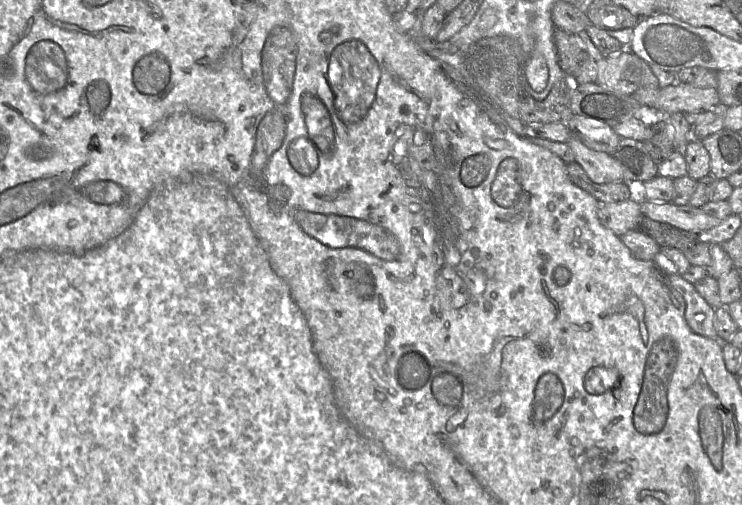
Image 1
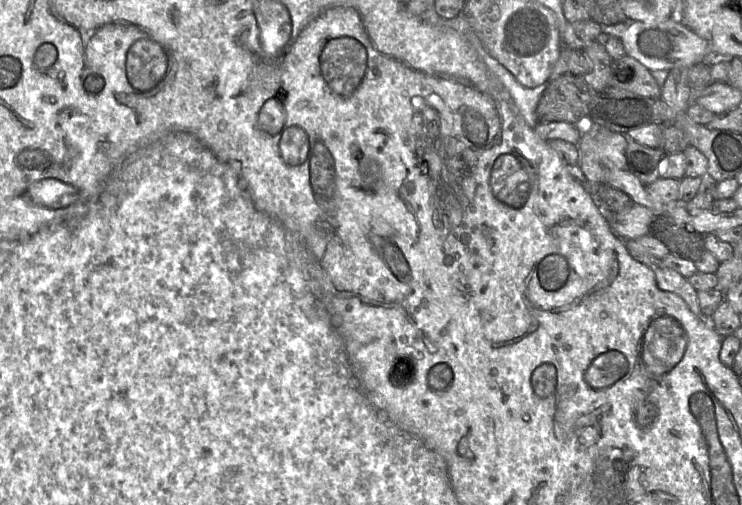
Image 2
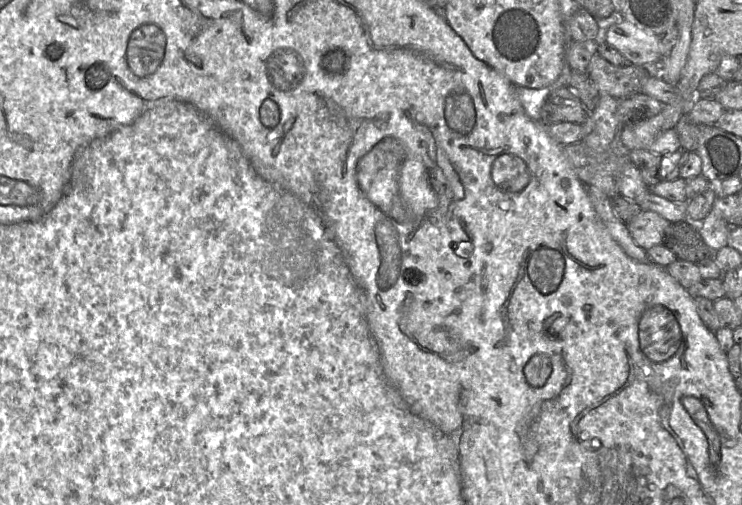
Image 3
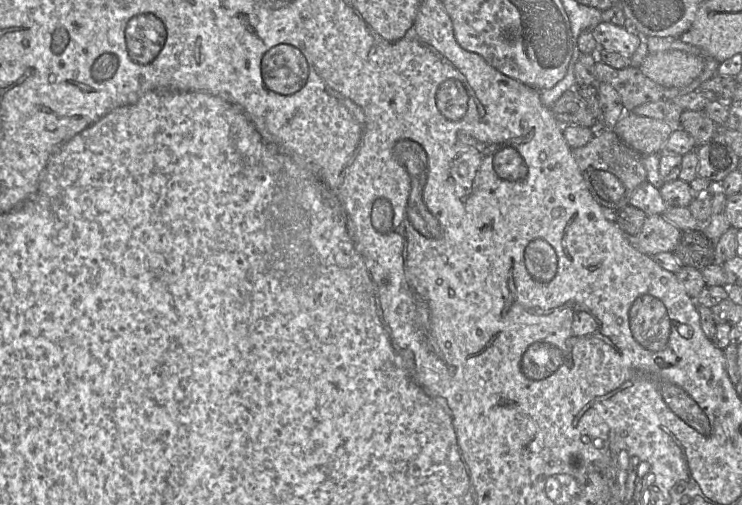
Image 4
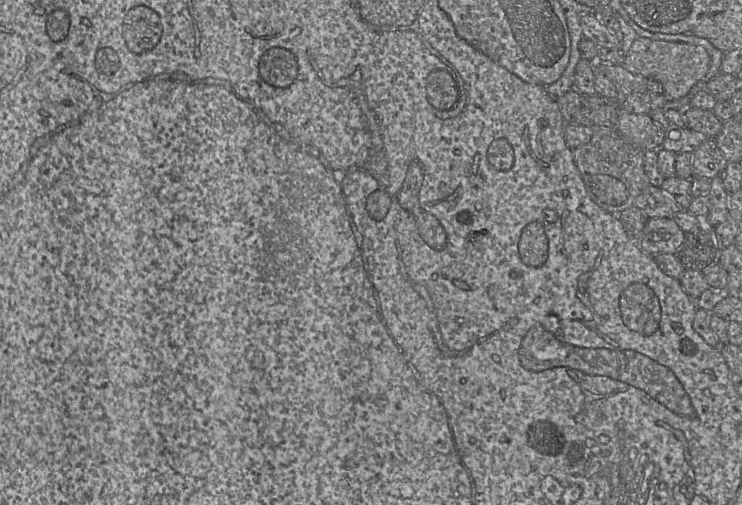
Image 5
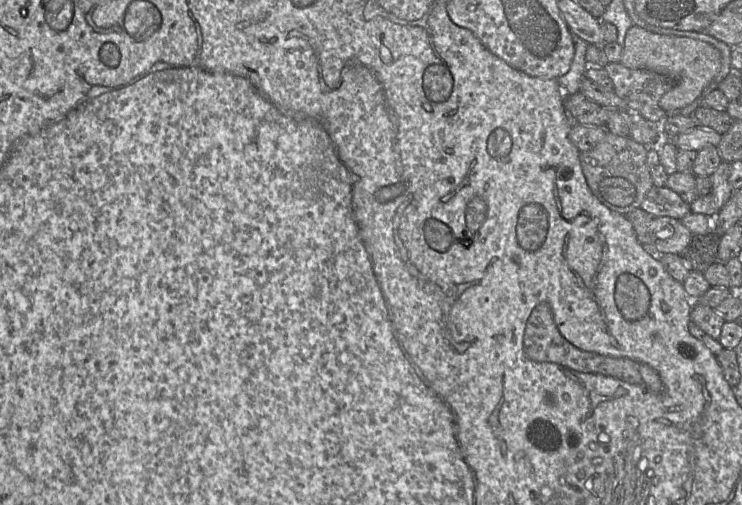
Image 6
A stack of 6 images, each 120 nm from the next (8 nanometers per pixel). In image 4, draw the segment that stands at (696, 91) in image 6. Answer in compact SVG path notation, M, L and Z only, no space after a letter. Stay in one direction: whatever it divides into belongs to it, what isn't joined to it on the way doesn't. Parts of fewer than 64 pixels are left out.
M679 50L648 54L639 66L647 78L665 88L681 87L704 70L701 58Z

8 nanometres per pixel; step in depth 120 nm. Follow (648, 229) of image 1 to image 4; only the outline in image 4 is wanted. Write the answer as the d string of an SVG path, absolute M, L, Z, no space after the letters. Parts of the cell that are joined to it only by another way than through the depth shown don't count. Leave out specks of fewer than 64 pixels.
M699 225L682 231L680 239L672 252L681 266L693 267L701 271L716 263L715 242Z

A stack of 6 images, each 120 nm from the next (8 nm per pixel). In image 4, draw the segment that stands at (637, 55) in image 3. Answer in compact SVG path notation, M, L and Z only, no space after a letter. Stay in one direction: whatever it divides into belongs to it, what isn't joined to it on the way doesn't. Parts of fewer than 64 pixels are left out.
M601 21L592 31L596 42L604 49L618 52L626 58L631 58L640 45L640 38L624 26L616 26L610 22Z

